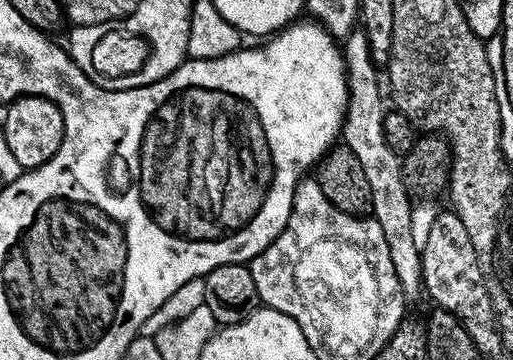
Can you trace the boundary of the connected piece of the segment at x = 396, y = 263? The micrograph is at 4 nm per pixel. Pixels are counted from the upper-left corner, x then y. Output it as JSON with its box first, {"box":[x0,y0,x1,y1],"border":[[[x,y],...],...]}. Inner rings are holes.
{"box":[341,29,423,301],"border":[[[355,29],[350,32],[344,43],[344,58],[346,60],[346,78],[350,88],[350,100],[346,103],[346,117],[342,120],[341,138],[344,140],[344,146],[352,149],[356,153],[360,165],[364,169],[364,174],[368,180],[368,189],[372,189],[372,201],[370,209],[372,217],[380,225],[380,230],[384,233],[384,241],[388,241],[388,257],[392,257],[392,269],[396,269],[396,274],[400,279],[402,291],[407,300],[414,301],[419,294],[423,294],[422,286],[422,252],[420,250],[419,236],[414,236],[414,207],[412,196],[407,193],[402,176],[402,160],[399,155],[384,141],[384,125],[382,117],[384,106],[382,107],[382,95],[384,99],[384,87],[378,84],[379,68],[374,66],[370,56],[370,46],[368,37],[361,29]]]}

